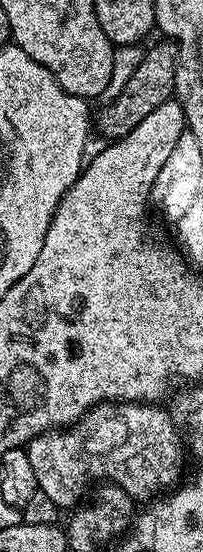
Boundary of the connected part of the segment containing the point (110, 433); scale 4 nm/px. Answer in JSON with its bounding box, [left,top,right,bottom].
[25,403,184,509]

